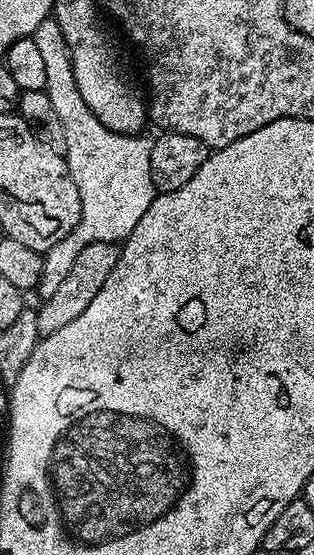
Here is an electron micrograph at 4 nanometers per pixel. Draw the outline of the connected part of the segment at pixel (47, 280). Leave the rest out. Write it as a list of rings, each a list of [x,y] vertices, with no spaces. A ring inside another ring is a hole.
[[[45,19],[31,38],[45,58],[47,85],[44,90],[51,97],[51,105],[55,105],[55,113],[63,125],[63,154],[71,181],[75,181],[75,189],[79,189],[81,202],[81,219],[75,229],[67,233],[59,245],[44,252],[43,273],[37,291],[48,297],[67,278],[67,272],[71,270],[71,265],[75,265],[82,249],[87,249],[87,245],[95,241],[120,244],[133,232],[135,225],[143,221],[143,213],[147,213],[155,197],[151,181],[153,145],[148,138],[141,139],[140,134],[124,135],[107,129],[107,125],[103,125],[103,121],[99,121],[99,117],[95,117],[95,113],[87,107],[87,101],[83,101],[83,93],[79,93],[79,85],[75,83],[69,46],[56,19]]]

